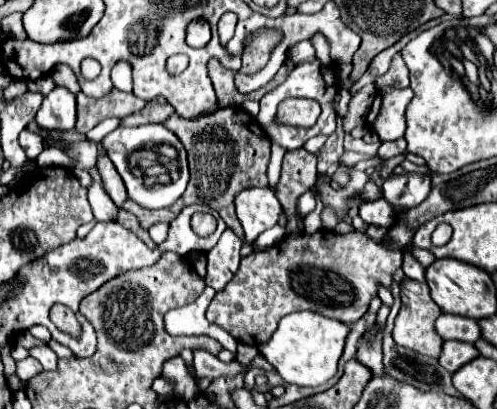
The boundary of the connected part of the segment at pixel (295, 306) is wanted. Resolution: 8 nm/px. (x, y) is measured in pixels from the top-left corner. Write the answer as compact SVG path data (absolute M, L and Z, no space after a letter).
M317 230L315 234L297 234L283 238L279 244L263 250L263 252L251 252L249 256L241 258L241 266L233 280L215 294L207 308L207 320L225 328L237 342L259 346L271 338L271 334L277 328L277 322L291 312L299 310L311 310L319 312L323 316L341 320L345 324L357 322L365 310L369 308L371 300L377 298L379 284L391 290L393 274L403 266L403 254L399 250L391 250L373 238L369 238L365 232L349 232L349 234L333 234L329 230Z

